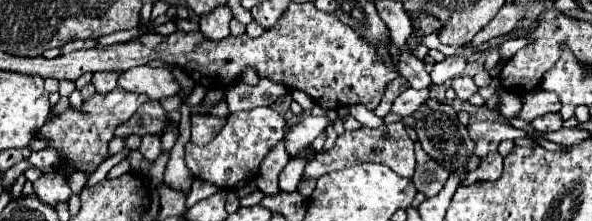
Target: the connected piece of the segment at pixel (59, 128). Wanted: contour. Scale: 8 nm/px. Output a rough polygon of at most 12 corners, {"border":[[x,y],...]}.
{"border":[[95,93],[83,111],[51,117],[41,139],[93,173],[141,95]]}

